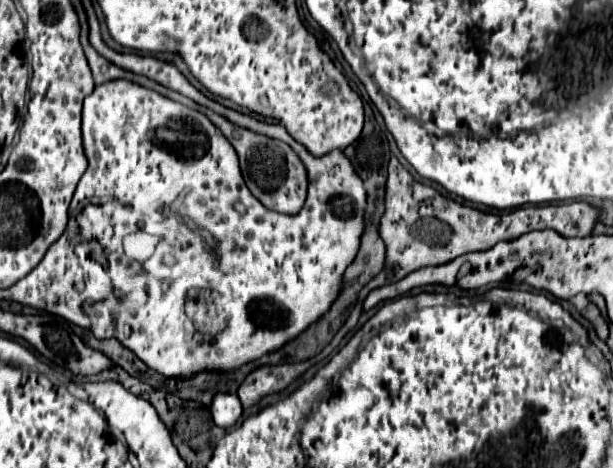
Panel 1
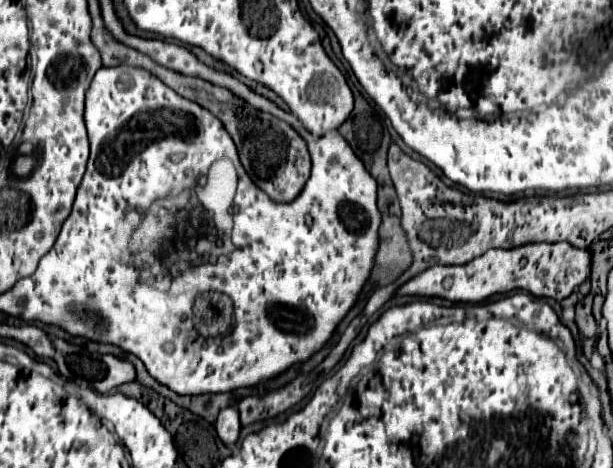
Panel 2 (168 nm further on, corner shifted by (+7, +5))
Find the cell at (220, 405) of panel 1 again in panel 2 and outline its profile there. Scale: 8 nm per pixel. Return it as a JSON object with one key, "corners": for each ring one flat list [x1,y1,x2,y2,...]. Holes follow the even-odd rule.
{"corners":[[226,406,218,412,216,416,216,432,222,438,222,442,230,444,236,442,238,432,240,432,240,418,238,418,238,410,232,406]]}

